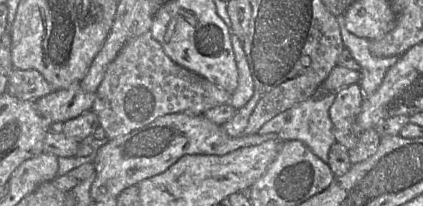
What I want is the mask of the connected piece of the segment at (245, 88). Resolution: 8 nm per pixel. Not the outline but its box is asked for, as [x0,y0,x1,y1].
[229,32,254,110]

